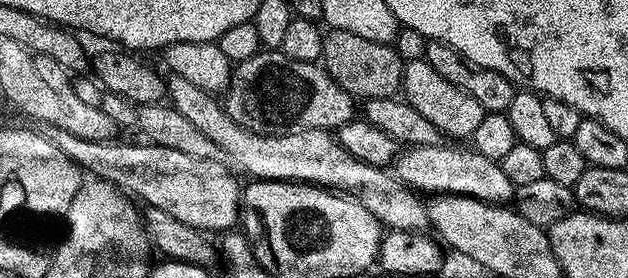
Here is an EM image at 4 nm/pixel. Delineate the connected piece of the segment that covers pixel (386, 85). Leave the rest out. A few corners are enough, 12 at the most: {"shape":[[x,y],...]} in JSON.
{"shape":[[324,35],[321,63],[364,101],[394,96],[405,61],[390,43]]}

